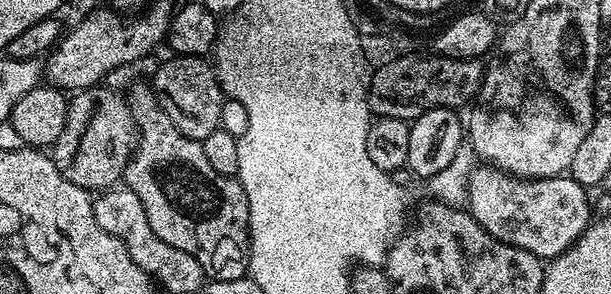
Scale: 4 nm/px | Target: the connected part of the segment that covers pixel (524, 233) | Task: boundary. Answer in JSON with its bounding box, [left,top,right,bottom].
[467,165,593,261]

